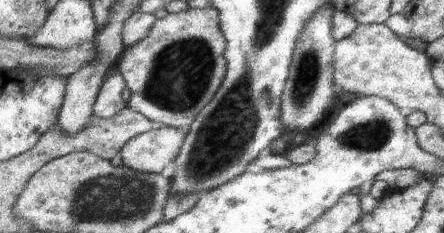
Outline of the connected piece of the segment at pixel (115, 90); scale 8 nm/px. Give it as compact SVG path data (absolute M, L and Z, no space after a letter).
M118 68L110 69L110 71L113 72L110 72L103 79L93 105L93 113L99 118L114 115L127 105L122 100L122 91L127 86L124 78Z

